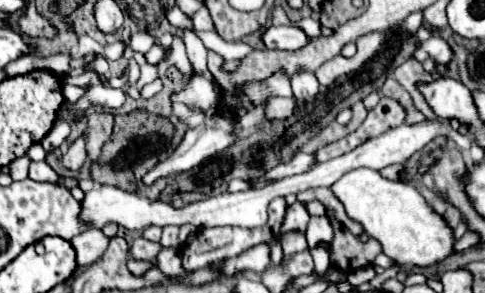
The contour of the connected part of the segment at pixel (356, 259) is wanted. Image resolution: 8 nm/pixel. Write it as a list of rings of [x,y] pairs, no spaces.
[[[326,211],[326,217],[334,227],[332,255],[330,255],[332,265],[344,273],[372,265],[376,255],[382,251],[380,243],[372,237],[368,241],[360,241],[358,235],[352,235],[346,227],[340,227],[340,221],[332,215],[332,211]]]

